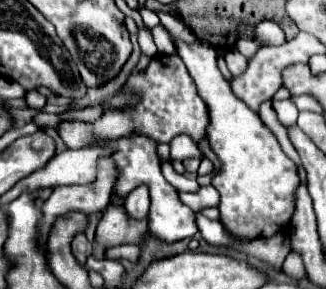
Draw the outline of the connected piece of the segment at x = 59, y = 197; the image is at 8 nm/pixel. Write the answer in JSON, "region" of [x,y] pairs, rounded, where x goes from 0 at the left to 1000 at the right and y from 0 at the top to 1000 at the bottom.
{"region":[[[310,557],[304,606],[291,626],[267,640],[187,640],[169,647],[156,682],[132,702],[132,785],[126,813],[132,834],[144,827],[144,806],[169,765],[175,744],[199,730],[261,730],[261,737],[298,737],[316,730],[340,696],[340,647],[353,633],[353,592],[347,564]]]}

